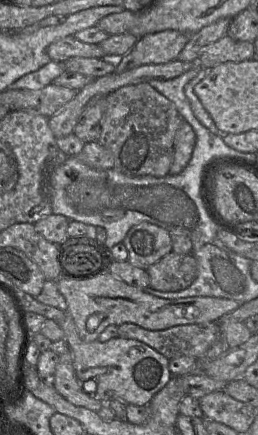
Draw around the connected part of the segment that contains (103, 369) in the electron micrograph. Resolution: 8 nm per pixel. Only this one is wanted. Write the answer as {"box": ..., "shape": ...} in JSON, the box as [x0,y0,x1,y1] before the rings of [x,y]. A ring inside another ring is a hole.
{"box":[59,312,172,405],"shape":[[[67,312],[64,322],[59,326],[72,354],[73,367],[77,379],[82,383],[82,390],[101,402],[117,399],[125,404],[148,405],[172,377],[169,359],[144,342],[120,337],[107,342],[84,342]]]}

